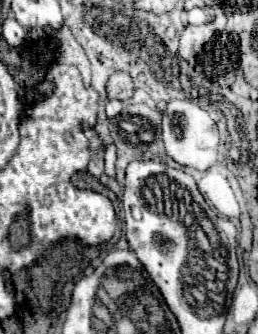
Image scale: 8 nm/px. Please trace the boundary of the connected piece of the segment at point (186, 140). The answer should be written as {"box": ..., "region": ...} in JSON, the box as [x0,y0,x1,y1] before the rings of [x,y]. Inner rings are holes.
{"box":[162,100,218,170],"region":[[[172,100],[164,110],[162,118],[162,138],[166,154],[172,156],[182,166],[192,166],[196,170],[206,170],[218,160],[218,128],[210,114],[194,100]]]}

